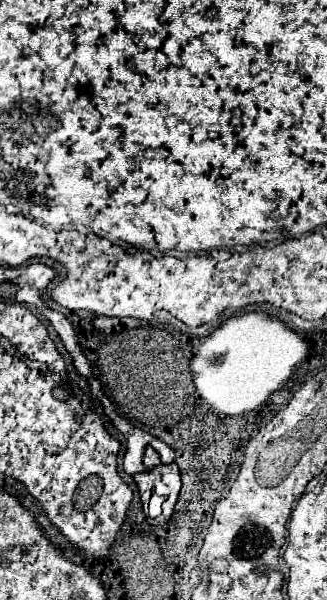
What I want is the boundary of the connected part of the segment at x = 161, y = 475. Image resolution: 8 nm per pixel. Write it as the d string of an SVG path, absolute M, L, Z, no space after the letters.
M146 447L144 451L144 471L134 475L134 483L138 485L140 491L140 499L142 503L150 501L150 495L164 495L166 501L162 505L162 515L155 519L147 518L146 520L150 525L164 525L172 511L174 505L178 501L178 493L180 493L180 471L176 463L170 465L162 465L158 459L158 453L150 447Z

